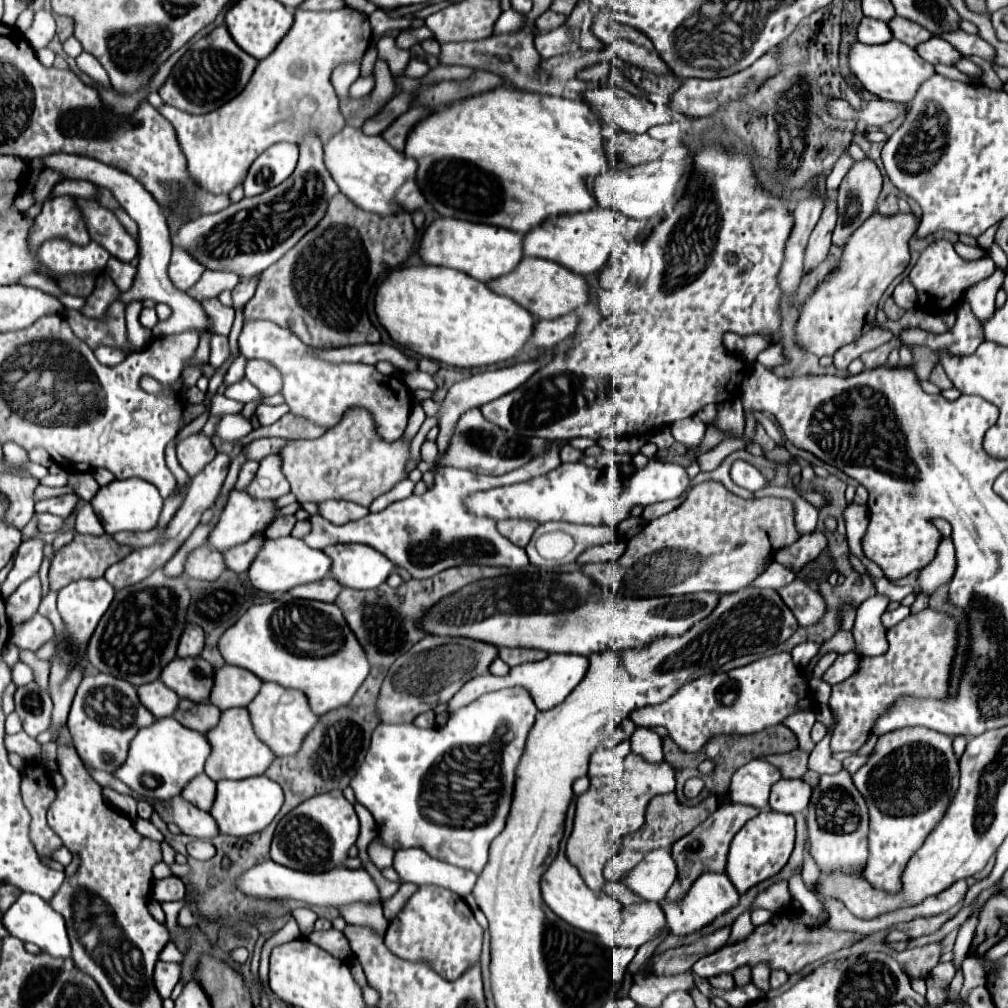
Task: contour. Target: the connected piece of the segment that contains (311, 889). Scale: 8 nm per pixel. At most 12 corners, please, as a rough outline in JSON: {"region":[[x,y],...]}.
{"region":[[273,860],[235,880],[245,896],[341,908],[381,904],[363,868],[307,874]]}

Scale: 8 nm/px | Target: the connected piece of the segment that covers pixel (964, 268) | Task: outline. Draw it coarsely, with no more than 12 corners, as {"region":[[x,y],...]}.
{"region":[[951,242],[921,252],[909,278],[919,306],[953,308],[991,276],[989,256],[963,260]]}

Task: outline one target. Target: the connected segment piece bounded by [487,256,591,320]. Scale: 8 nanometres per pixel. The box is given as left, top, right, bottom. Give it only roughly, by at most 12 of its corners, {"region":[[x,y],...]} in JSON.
{"region":[[525,256],[487,282],[543,320],[591,300],[589,284],[557,262]]}

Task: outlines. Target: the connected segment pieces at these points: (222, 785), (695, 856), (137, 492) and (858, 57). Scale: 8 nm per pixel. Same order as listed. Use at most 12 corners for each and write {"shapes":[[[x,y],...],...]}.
{"shapes":[[[267,776],[217,784],[211,816],[229,836],[267,828],[283,790]],[[723,804],[675,842],[679,876],[667,902],[681,902],[693,882],[725,872],[733,836],[759,810]],[[139,478],[91,500],[107,534],[151,530],[163,498]],[[853,44],[849,68],[869,92],[909,104],[935,76],[915,48]]]}

